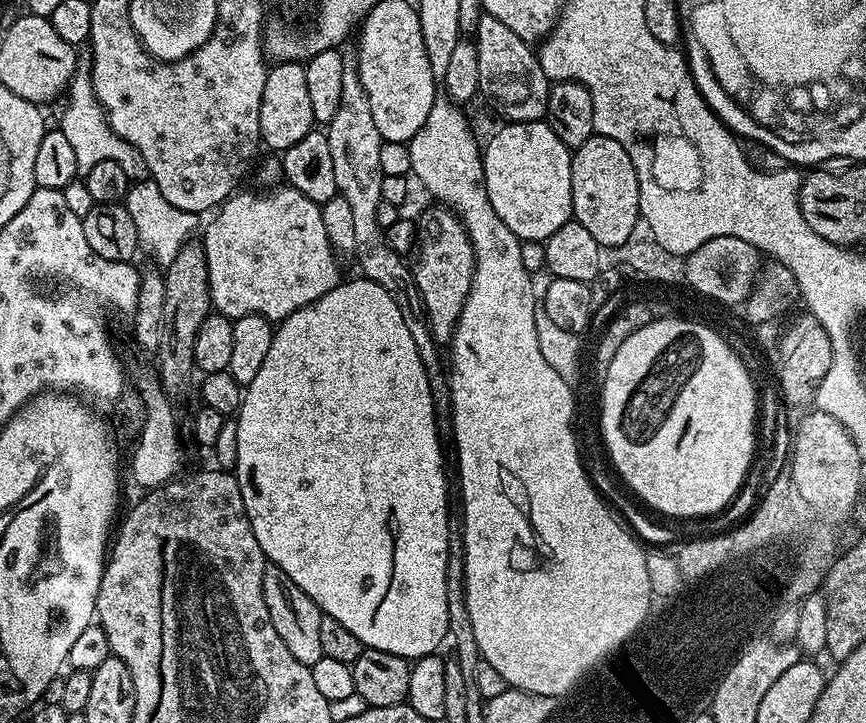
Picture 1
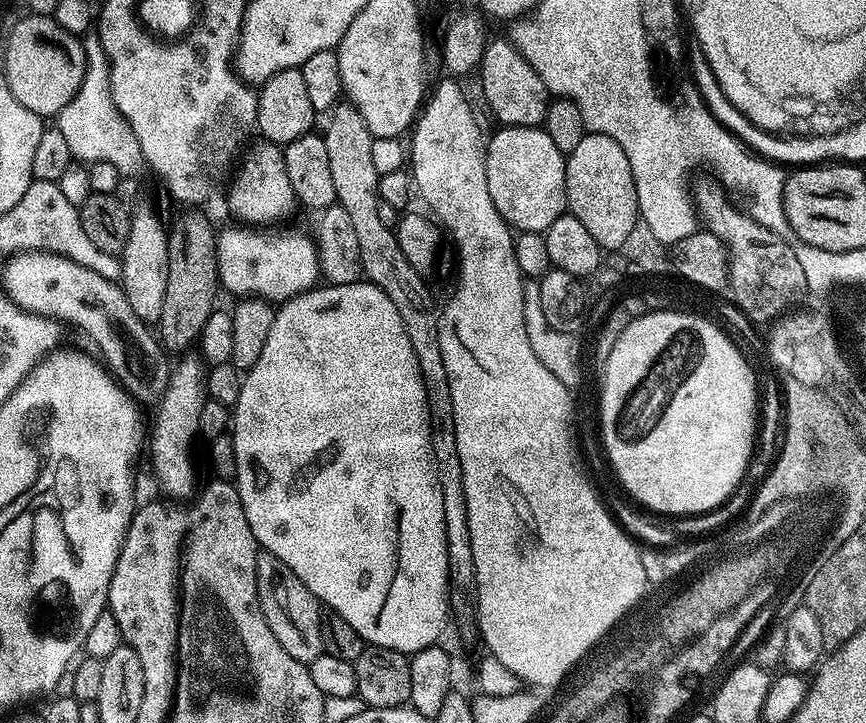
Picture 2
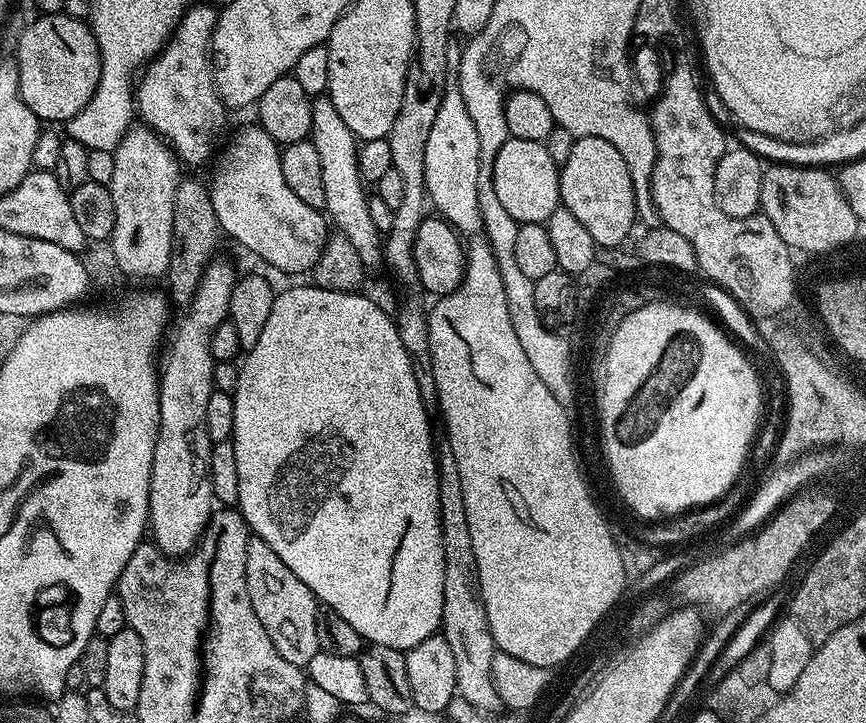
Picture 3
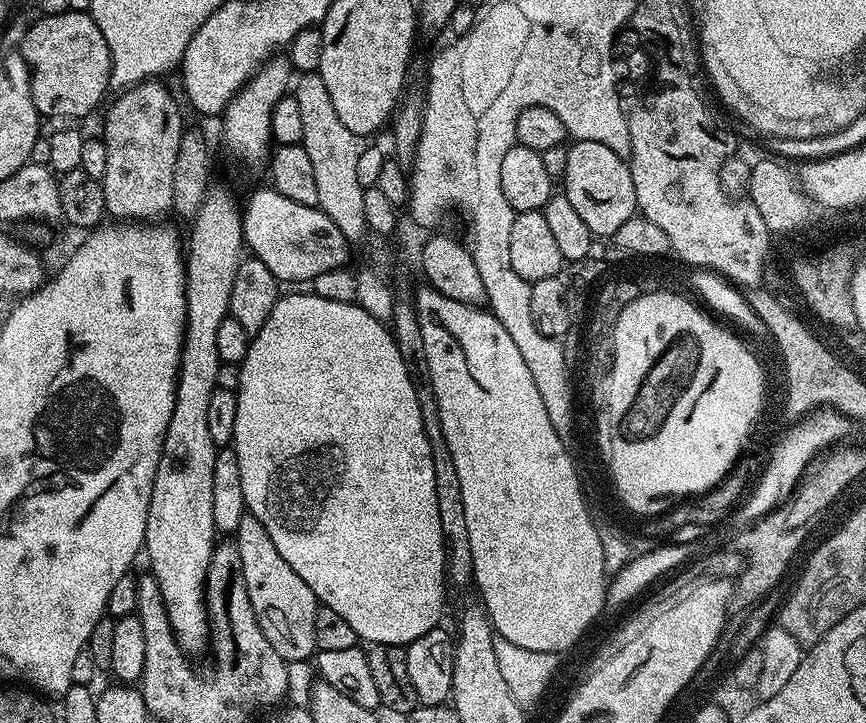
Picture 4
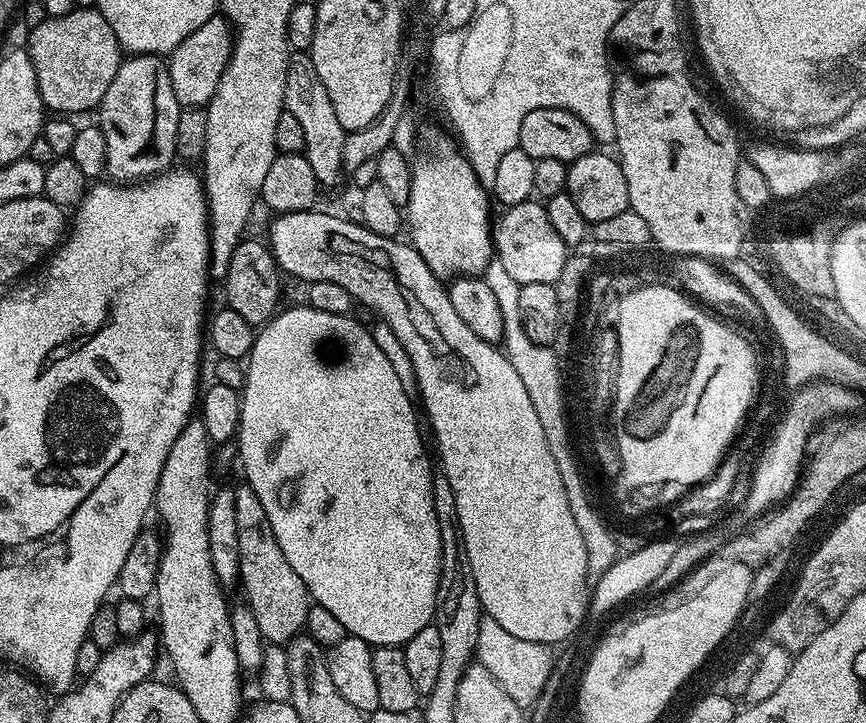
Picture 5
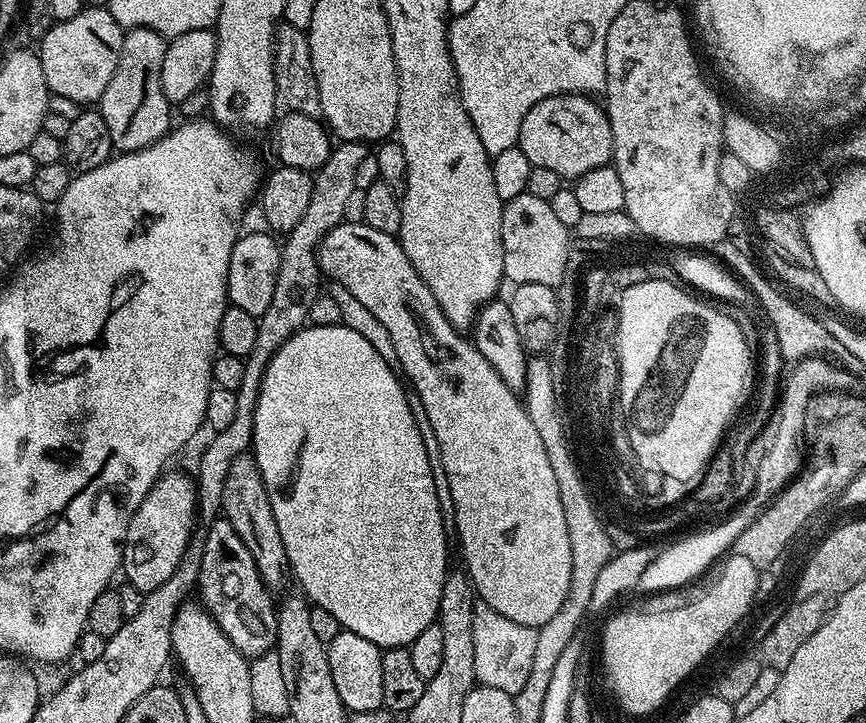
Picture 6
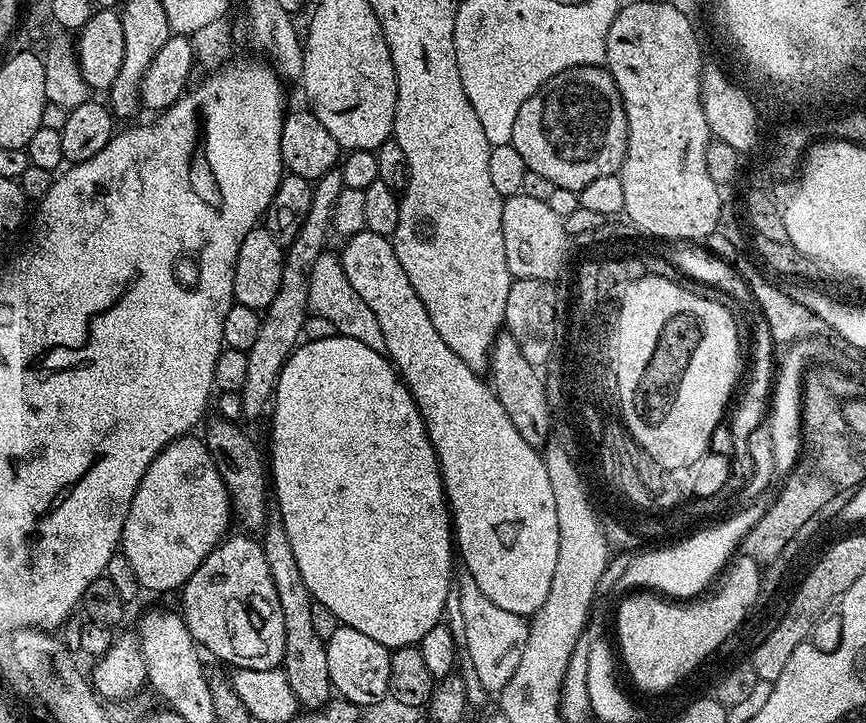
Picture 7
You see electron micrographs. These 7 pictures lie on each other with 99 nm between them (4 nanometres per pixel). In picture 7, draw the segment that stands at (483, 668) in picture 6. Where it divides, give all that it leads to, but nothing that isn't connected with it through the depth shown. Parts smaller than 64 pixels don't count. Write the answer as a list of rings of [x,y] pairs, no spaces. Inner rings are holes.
[[[466,574],[459,577],[461,588],[460,600],[465,626],[463,646],[468,649],[470,659],[474,662],[475,673],[478,674],[482,686],[489,694],[498,694],[514,678],[514,670],[518,670],[518,662],[522,662],[522,650],[526,650],[529,617],[513,614],[503,606],[490,602],[482,590],[478,590],[478,582]]]

